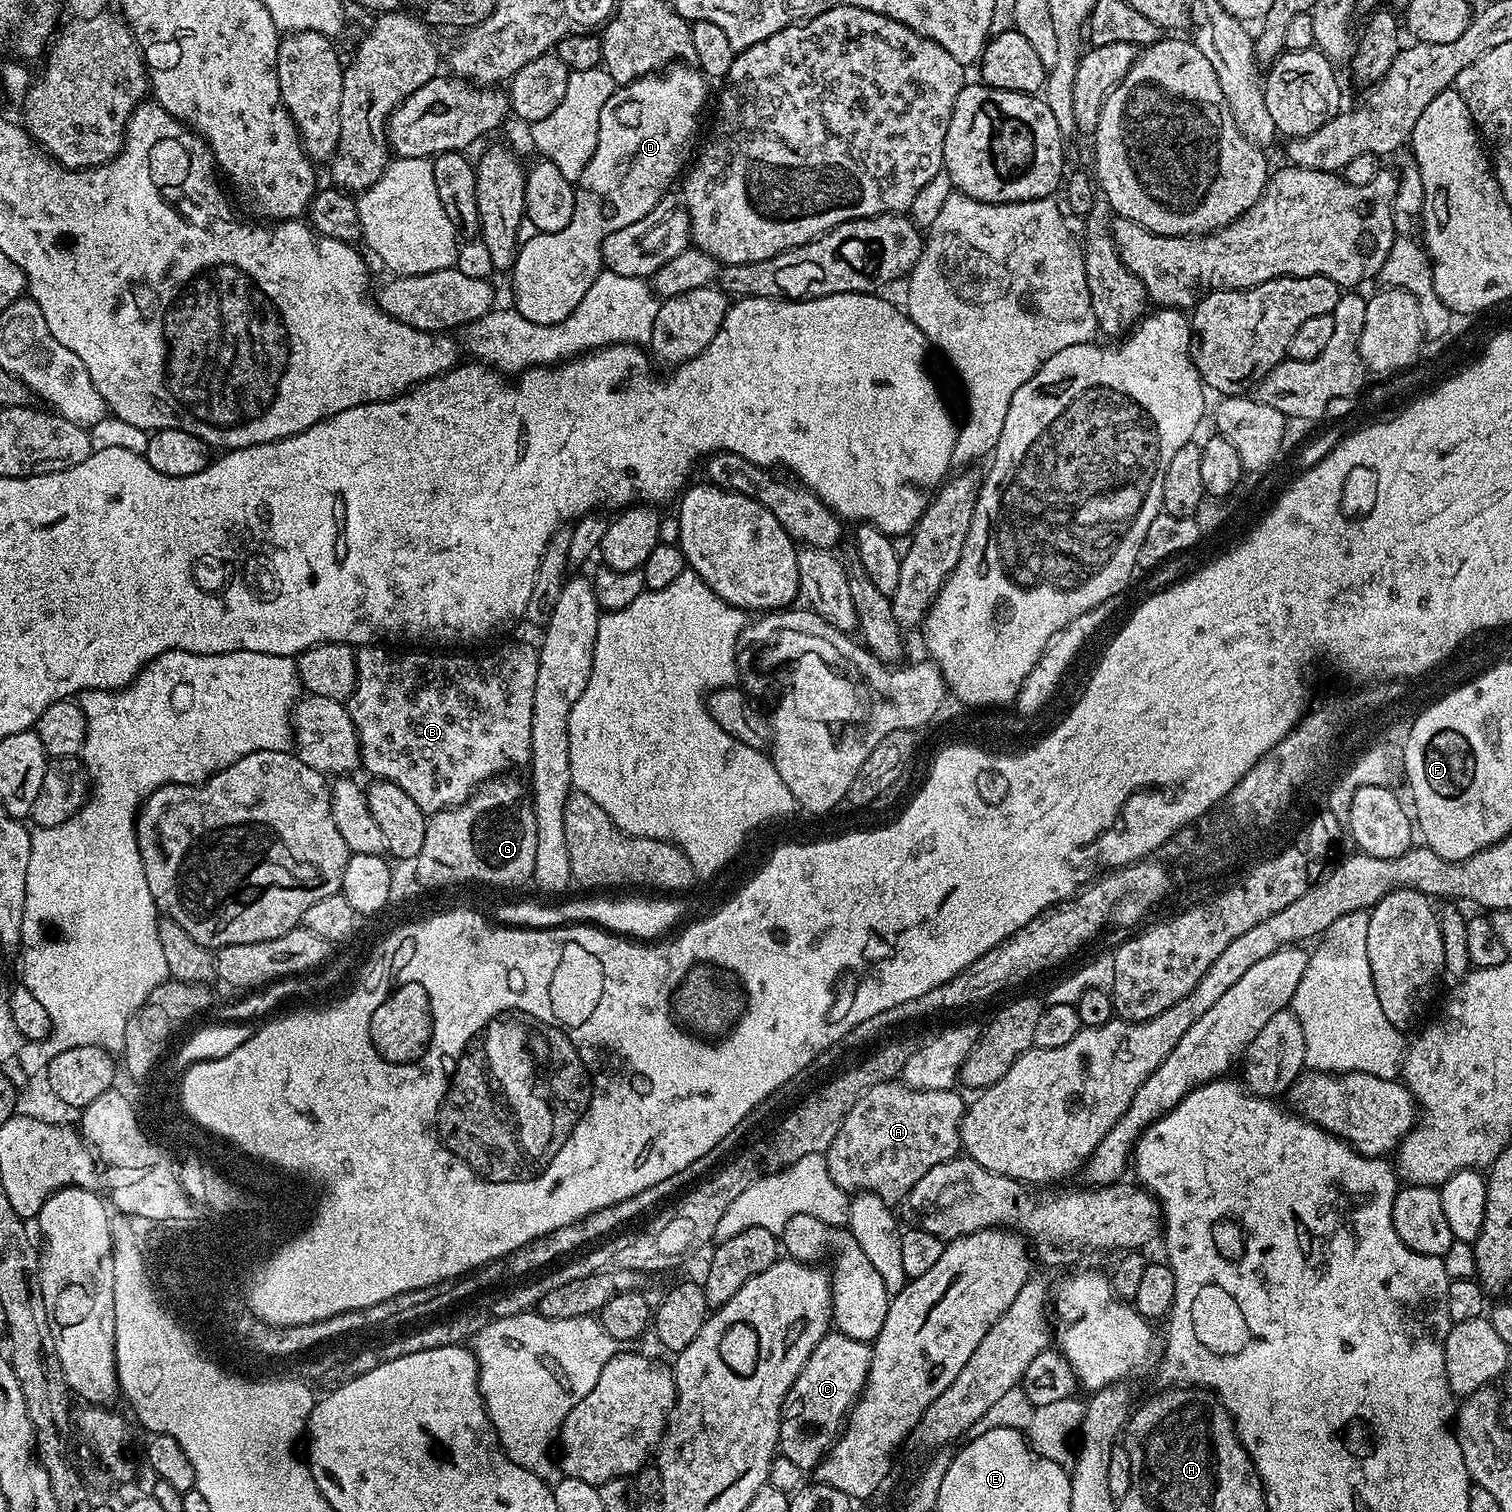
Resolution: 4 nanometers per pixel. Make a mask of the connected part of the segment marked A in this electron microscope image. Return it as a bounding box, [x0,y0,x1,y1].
[826,1080,966,1202]

